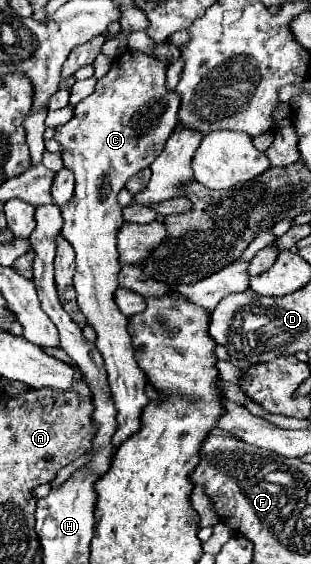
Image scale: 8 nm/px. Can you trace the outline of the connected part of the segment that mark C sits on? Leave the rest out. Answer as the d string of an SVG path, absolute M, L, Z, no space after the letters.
M127 49L117 61L113 61L109 73L101 77L95 85L95 91L85 97L81 103L75 107L75 115L69 123L63 127L57 127L55 139L63 147L63 163L67 169L73 171L75 175L75 195L69 205L61 209L63 215L63 229L61 235L71 243L75 249L75 277L73 277L73 287L77 291L77 303L79 311L85 315L87 323L95 329L97 333L97 349L103 355L105 369L109 375L109 387L115 399L117 407L117 431L113 435L113 447L117 447L121 441L131 437L139 429L139 415L141 409L149 403L149 397L145 395L145 373L137 367L135 357L133 357L133 347L131 347L131 337L127 333L127 317L117 311L117 305L113 301L113 293L117 289L117 273L121 269L119 265L119 253L117 253L117 231L123 225L123 207L117 203L117 193L125 187L127 179L141 169L149 167L155 157L161 153L167 137L175 131L177 127L177 111L179 111L179 95L175 91L165 89L165 67L161 61L153 59L147 53Z

